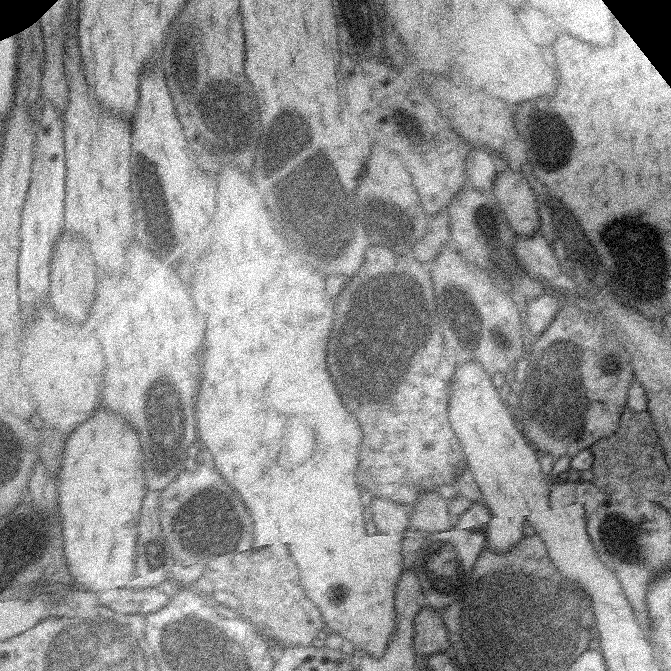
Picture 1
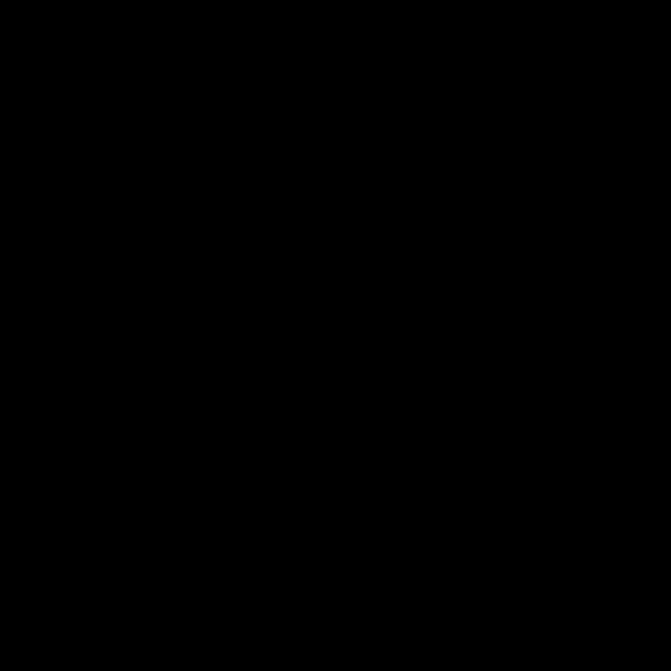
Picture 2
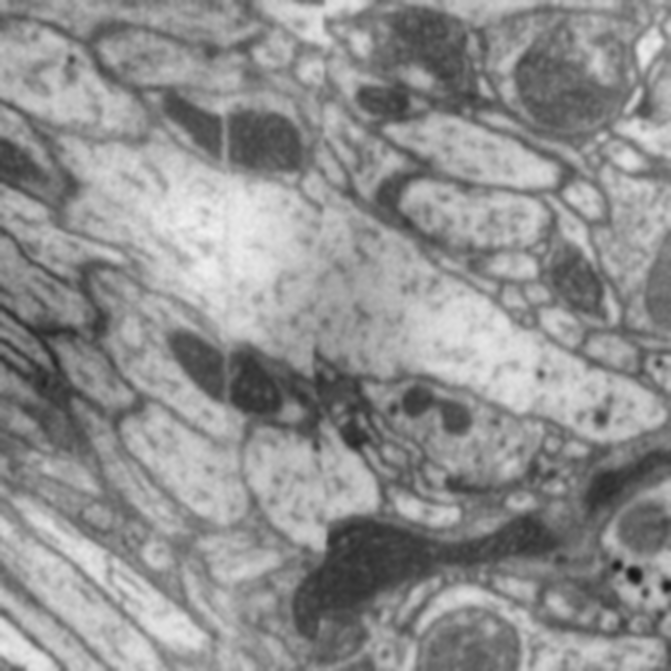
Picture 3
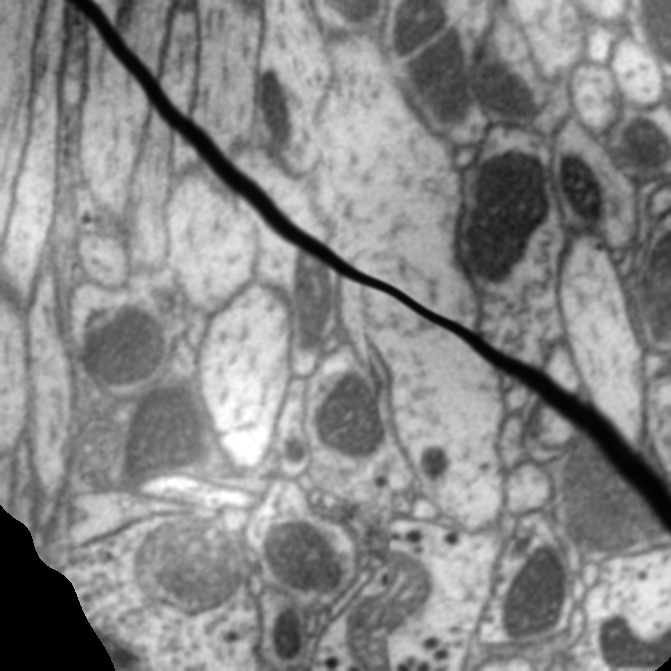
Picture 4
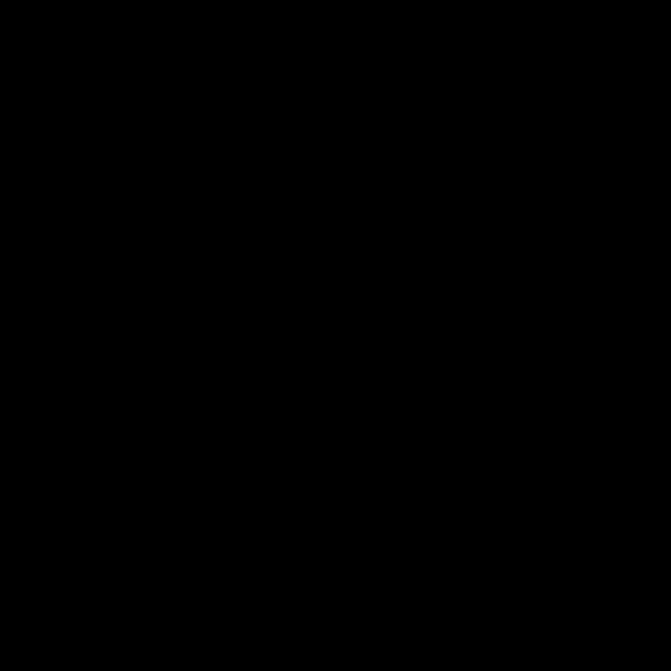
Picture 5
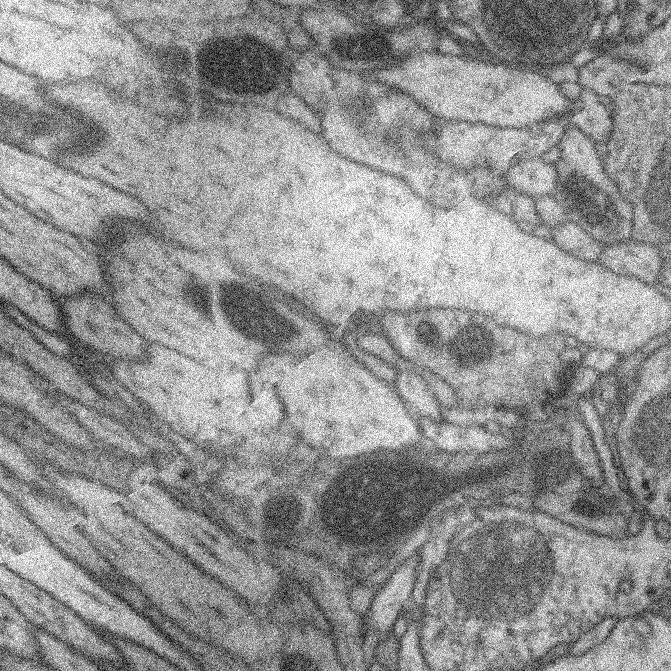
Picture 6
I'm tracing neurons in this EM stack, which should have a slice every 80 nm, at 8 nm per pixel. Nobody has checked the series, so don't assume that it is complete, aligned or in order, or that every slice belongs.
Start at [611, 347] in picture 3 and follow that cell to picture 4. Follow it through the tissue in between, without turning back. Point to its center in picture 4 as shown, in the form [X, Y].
[528, 488]

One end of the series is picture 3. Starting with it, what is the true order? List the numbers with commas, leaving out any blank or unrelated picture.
3, 6, 4, 1

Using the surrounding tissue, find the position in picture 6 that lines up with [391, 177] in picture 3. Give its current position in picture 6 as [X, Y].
[361, 117]

